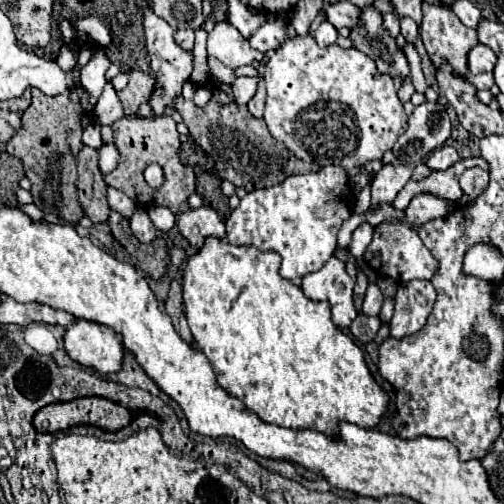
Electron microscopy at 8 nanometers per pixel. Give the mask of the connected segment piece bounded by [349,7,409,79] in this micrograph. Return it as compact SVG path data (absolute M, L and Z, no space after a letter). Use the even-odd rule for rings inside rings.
M365 7L363 21L359 27L351 29L349 39L353 41L355 49L375 59L377 69L381 73L387 73L391 77L401 75L401 79L409 77L409 63L405 59L405 53L395 45L395 39L383 29L379 11Z

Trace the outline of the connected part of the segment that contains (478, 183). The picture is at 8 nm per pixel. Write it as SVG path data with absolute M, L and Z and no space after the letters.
M475 167L475 169L467 169L461 177L461 189L463 193L471 195L471 197L479 197L485 189L487 189L487 183L489 183L489 173Z

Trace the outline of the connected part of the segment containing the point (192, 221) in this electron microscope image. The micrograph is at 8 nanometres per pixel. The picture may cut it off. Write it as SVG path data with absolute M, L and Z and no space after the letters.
M199 207L199 209L189 209L179 215L177 227L181 235L189 241L191 247L201 249L207 237L225 237L225 225L219 219L219 215L209 209L209 207Z

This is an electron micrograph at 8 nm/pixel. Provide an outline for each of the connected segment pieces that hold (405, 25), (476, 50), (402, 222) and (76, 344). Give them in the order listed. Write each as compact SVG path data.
M403 17L401 19L401 35L407 39L407 43L417 43L419 39L419 33L417 33L417 23L411 21L409 17Z
M477 43L469 53L467 53L467 67L473 75L477 73L485 73L485 71L493 71L495 67L495 53L491 49L487 49L487 45Z
M419 193L419 197L413 197L413 201L425 201L425 205L409 203L407 209L405 209L403 219L379 223L373 229L373 241L369 243L369 247L365 249L365 255L363 255L363 259L367 261L367 265L375 273L387 275L397 283L407 283L411 279L429 279L429 277L435 275L435 271L439 269L439 261L423 245L423 241L421 241L421 237L417 233L417 227L427 223L429 219L447 217L457 207L457 203L453 203L449 199L443 199L443 197L435 197L431 193Z
M79 319L67 327L65 349L73 361L97 373L119 373L123 367L123 337L105 325Z

